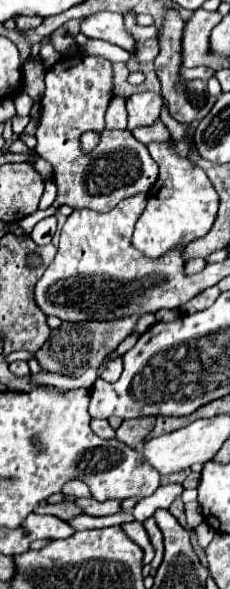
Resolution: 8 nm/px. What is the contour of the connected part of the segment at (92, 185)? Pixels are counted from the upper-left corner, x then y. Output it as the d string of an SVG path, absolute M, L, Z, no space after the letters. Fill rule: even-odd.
M91 55L63 57L47 71L45 85L47 89L41 99L43 115L35 135L35 151L53 165L59 193L47 211L37 211L19 223L23 233L31 233L33 225L51 215L59 205L105 213L131 195L147 193L157 181L157 163L149 157L147 147L139 143L131 131L105 129L105 109L113 97L113 69L107 59ZM89 129L101 133L101 143L89 157L85 157L79 147L79 137Z

